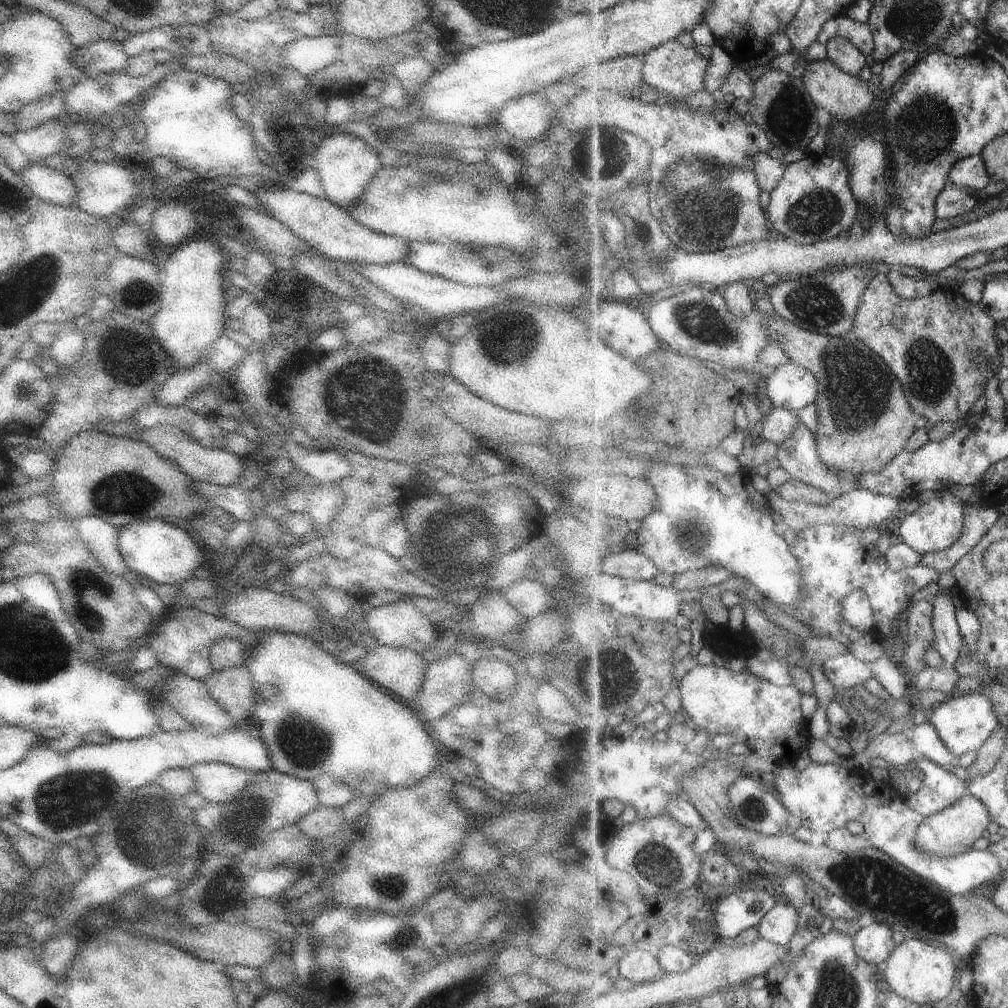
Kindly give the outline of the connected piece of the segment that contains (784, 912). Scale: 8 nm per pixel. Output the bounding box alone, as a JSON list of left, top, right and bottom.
[760,900,800,947]

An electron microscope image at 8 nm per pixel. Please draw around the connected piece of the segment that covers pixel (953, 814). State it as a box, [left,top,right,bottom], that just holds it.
[913,794,993,859]

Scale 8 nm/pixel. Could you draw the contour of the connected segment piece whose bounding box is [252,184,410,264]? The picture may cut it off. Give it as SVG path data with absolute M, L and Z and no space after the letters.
M274 184L268 189L262 188L258 193L252 193L266 208L268 215L286 224L293 232L302 238L310 247L328 259L343 262L358 262L358 264L392 264L392 262L408 263L410 246L407 240L385 234L378 234L356 220L330 200L320 199L304 192L295 192L285 188L280 189Z

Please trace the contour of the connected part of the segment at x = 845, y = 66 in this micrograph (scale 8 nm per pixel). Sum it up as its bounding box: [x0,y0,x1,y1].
[827,37,868,75]

